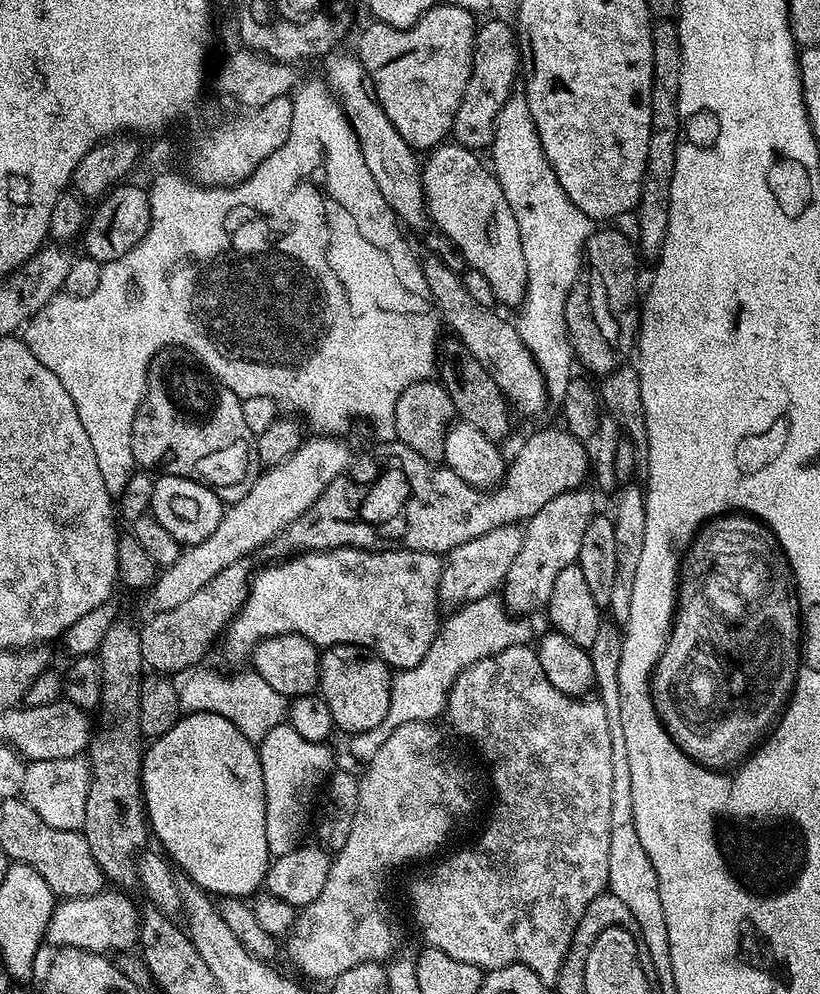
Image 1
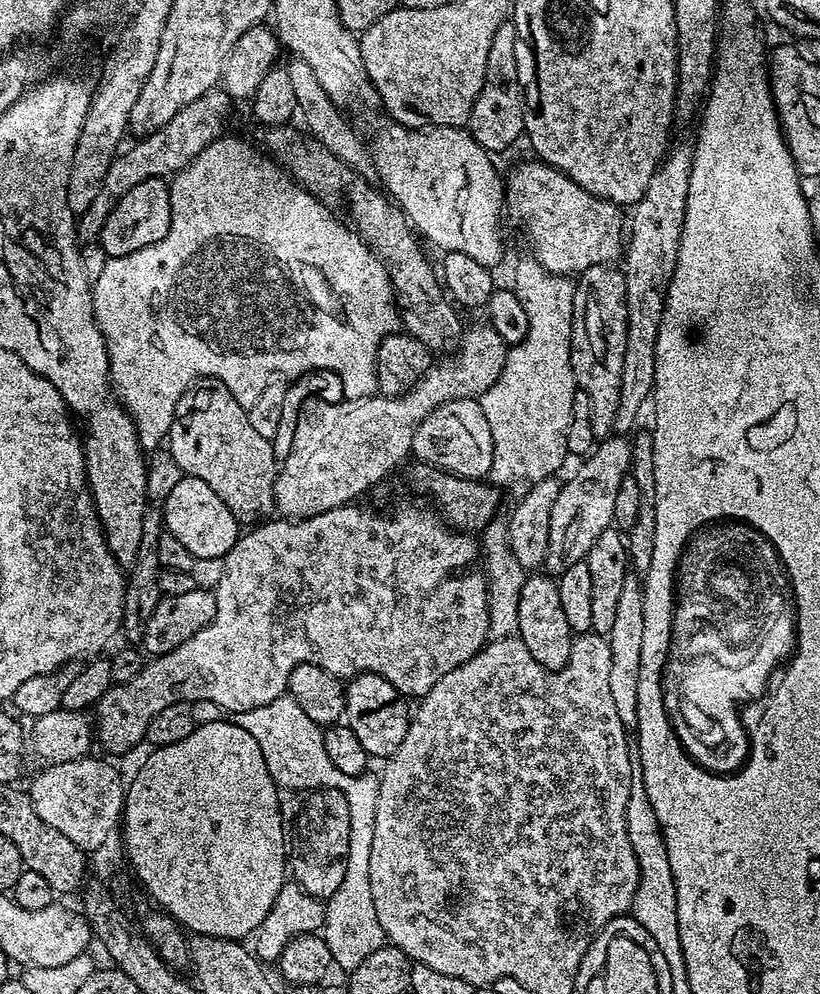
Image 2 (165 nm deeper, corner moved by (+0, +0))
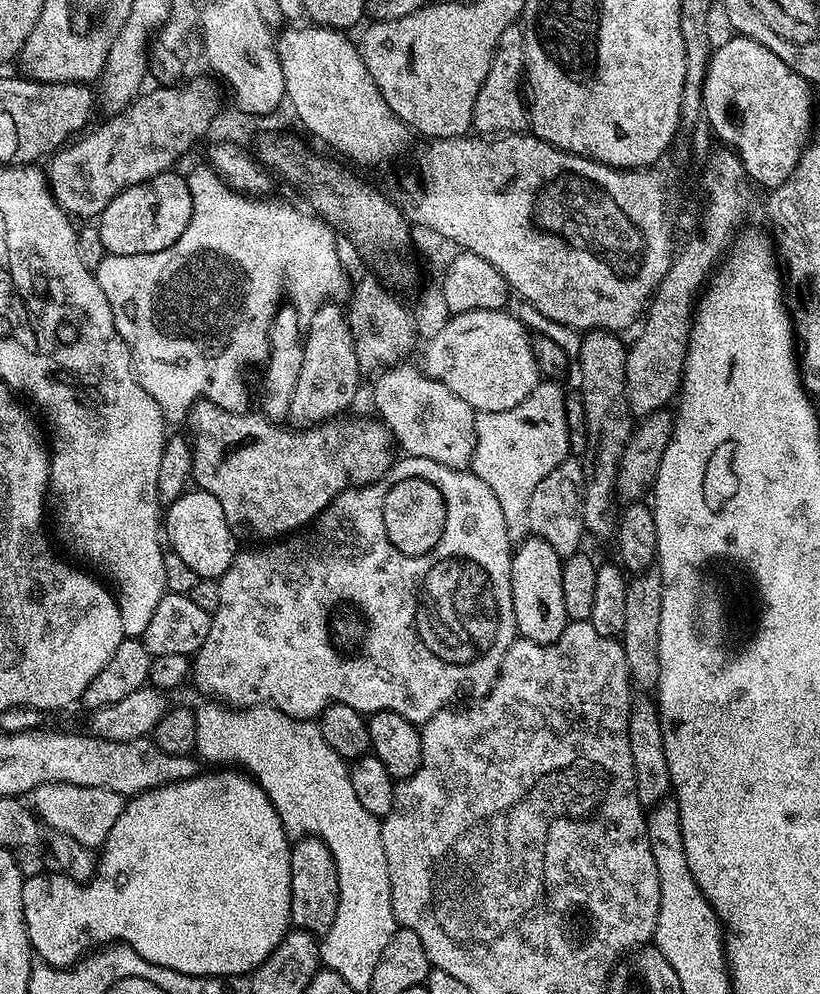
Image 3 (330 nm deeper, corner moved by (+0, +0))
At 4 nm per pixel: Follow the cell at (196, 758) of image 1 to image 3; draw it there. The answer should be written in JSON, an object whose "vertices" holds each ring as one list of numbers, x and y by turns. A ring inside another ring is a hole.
{"vertices":[[240,770,208,771,212,772,206,773,205,776,203,776,203,774,197,774,189,778,189,780,179,780,173,784,167,784,161,788,152,788,149,792,142,792,139,796,131,797,131,799,125,803,122,814,118,814,118,822,114,822,114,830,110,830,110,834,105,838,102,847,99,849,96,862,96,875,93,876,91,880,87,882,77,882,59,874,53,874,53,876,48,876,49,874,41,874,39,876,29,876,25,879,24,889,22,890,22,906,24,907,24,921,26,922,26,930,28,931,28,940,32,943,33,953,35,953,45,965,59,969,71,968,71,966,76,964,77,961,85,958,86,953,93,946,107,946,119,942,132,947,134,951,140,954,142,958,146,959,148,962,156,963,158,966,162,967,169,967,170,970,176,970,180,974,217,978,244,975,244,977,247,977,249,974,255,972,256,967,258,967,261,962,263,962,266,957,276,949,278,942,282,942,282,938,290,930,290,921,292,919,292,915,290,914,290,878,292,877,292,871,290,870,290,854,292,853,292,849,290,847,288,831,284,828,282,818,278,818,278,812,274,810,274,806,270,802,268,796,256,785,255,780,253,780,251,776]]}

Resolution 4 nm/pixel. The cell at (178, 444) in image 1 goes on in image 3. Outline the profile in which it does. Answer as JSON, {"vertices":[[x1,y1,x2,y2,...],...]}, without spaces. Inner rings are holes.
{"vertices":[[198,400,193,404,192,411,186,417,186,425,188,424,189,428,187,431,190,433,192,441,192,480,199,491,214,494,214,498,218,498,218,502,222,502,222,510,226,514,226,522,237,537,249,536,250,539,256,540,252,542,272,542,277,538,287,537,289,534,295,533,297,530,311,524,320,513,325,512,332,505,332,500,336,496,341,496,350,485,354,488,361,488,367,484,373,484,376,480,381,480,384,477,386,470,390,470,390,466,394,462,394,455,392,456,394,441,391,430,376,418,373,418,373,420,348,419,326,420,323,424,313,424,305,427,303,430,296,430,296,433,292,433,291,430,293,431,293,429,291,427,274,420,267,420,259,411,227,412,223,406,218,406,217,401]]}

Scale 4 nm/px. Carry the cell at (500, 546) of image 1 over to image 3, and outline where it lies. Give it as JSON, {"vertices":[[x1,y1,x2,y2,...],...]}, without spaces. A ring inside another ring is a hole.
{"vertices":[[569,458,542,482,538,482,538,487,534,494,530,494,530,506,528,507,528,530,529,533,538,538,542,538,554,546,554,550,560,557,572,556,575,552,581,551,580,539,586,536,584,526,584,466,579,459]]}

